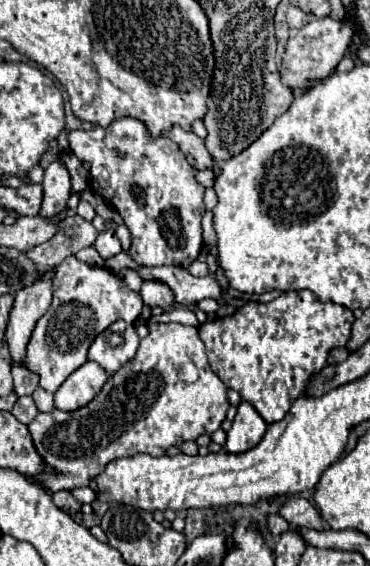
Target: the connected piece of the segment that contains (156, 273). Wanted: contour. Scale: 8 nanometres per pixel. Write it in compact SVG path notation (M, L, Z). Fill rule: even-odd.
M176 266L140 268L138 272L144 280L162 280L164 284L168 284L176 296L176 302L184 304L184 306L196 304L204 298L220 300L220 296L222 296L222 288L212 274L208 274L204 278L196 278L188 270L176 268Z

